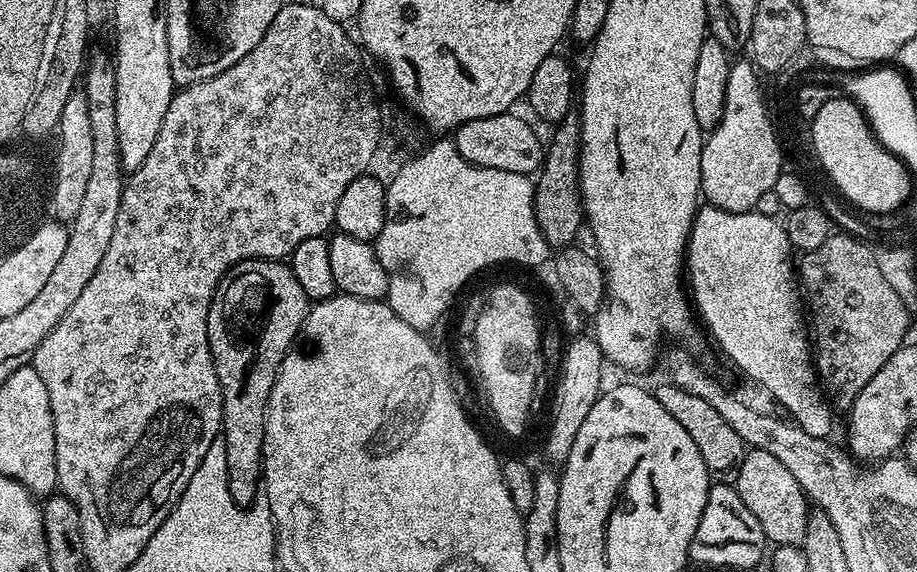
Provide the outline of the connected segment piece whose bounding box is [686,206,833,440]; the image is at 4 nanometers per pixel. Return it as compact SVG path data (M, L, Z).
M704 206L697 211L692 232L688 236L686 284L699 319L700 316L704 319L709 334L732 359L733 366L745 372L754 383L761 384L789 412L787 415L802 430L806 430L806 434L826 440L833 435L832 412L818 383L814 356L810 351L810 332L806 327L802 296L798 291L798 276L794 264L788 261L791 256L794 256L794 249L779 219L766 218L754 210L727 212L721 208Z

